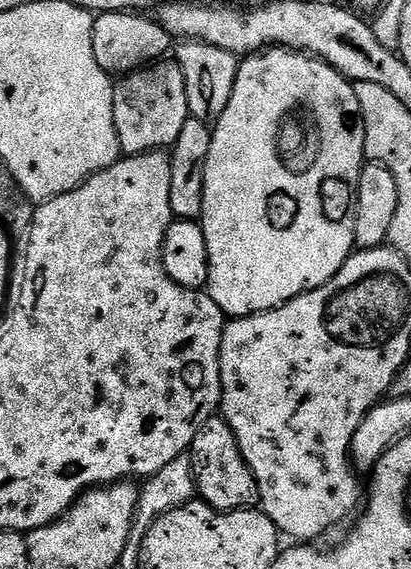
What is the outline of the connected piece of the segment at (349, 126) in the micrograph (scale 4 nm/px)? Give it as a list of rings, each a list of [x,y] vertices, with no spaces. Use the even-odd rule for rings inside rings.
[[[271,48],[241,59],[228,108],[224,108],[224,112],[212,126],[212,148],[208,152],[204,168],[204,208],[200,219],[204,240],[208,244],[208,293],[212,300],[216,300],[216,304],[220,304],[227,319],[247,318],[265,310],[275,310],[285,302],[291,302],[296,296],[320,288],[325,282],[332,280],[336,272],[340,272],[340,268],[350,259],[355,249],[354,205],[360,184],[360,172],[367,161],[360,100],[356,100],[354,83],[349,78],[345,78],[339,70],[332,68],[324,60],[297,50]]]

